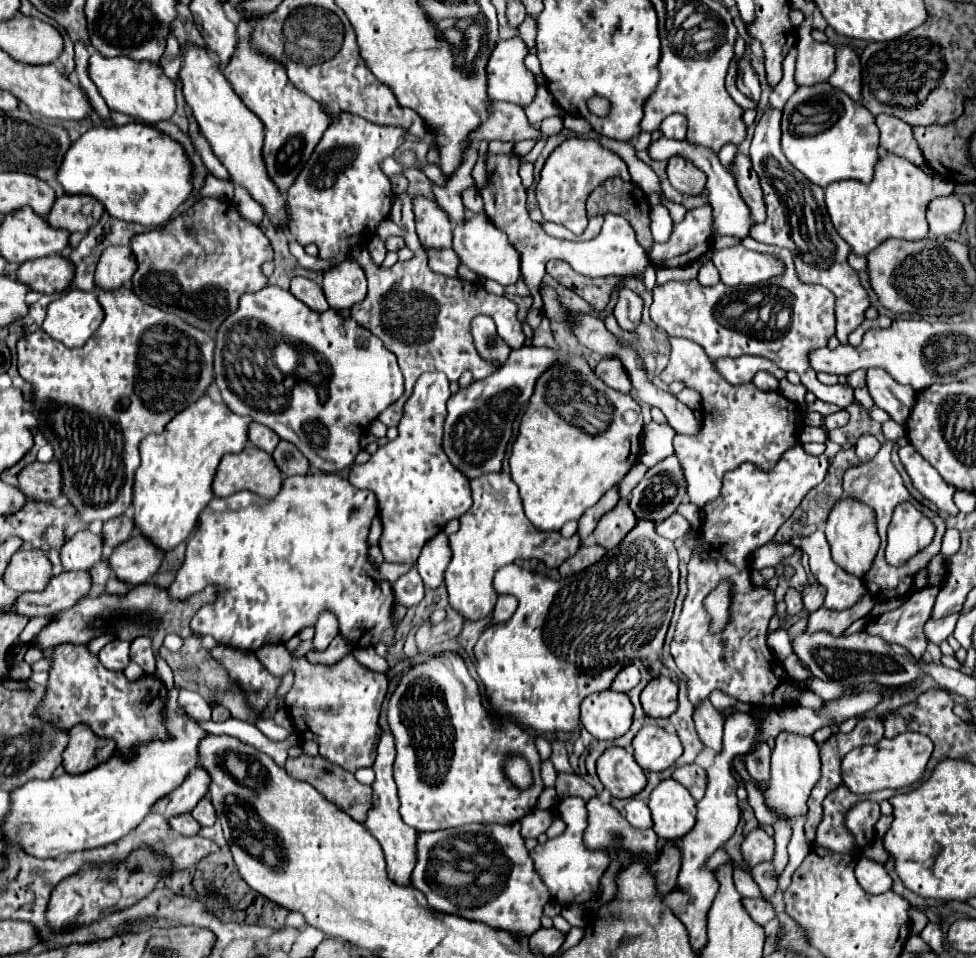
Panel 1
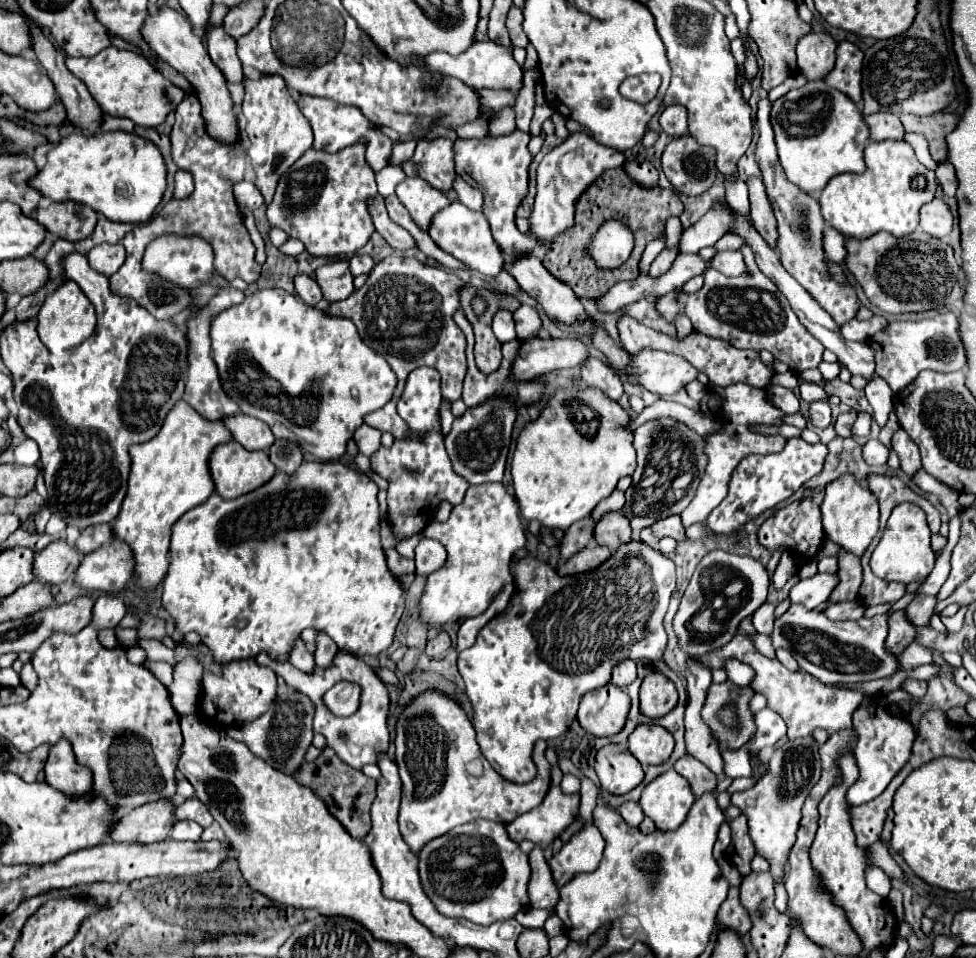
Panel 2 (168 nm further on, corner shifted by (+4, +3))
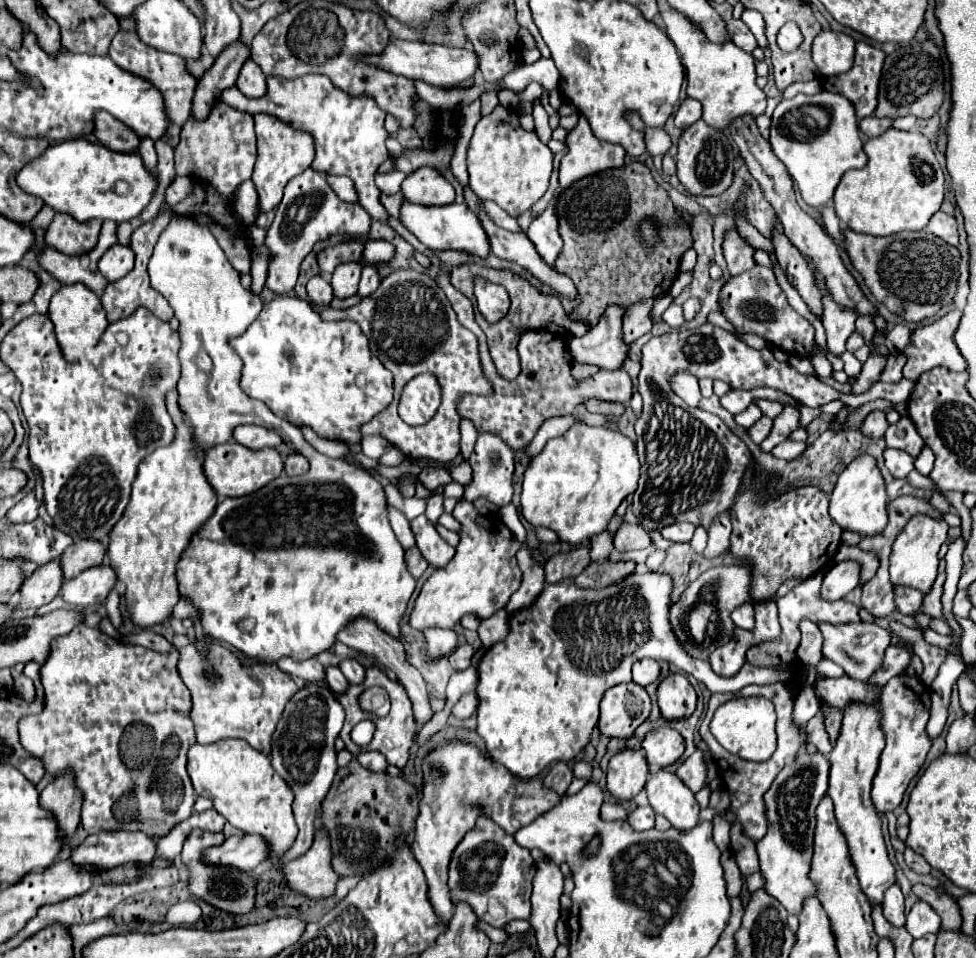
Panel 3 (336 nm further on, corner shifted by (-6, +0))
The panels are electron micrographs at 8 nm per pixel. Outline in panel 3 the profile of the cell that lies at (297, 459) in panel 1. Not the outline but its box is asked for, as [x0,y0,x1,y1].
[284,453,308,477]

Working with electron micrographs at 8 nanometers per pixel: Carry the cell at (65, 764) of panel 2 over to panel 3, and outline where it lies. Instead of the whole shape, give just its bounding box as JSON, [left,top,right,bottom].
[40,775,82,839]

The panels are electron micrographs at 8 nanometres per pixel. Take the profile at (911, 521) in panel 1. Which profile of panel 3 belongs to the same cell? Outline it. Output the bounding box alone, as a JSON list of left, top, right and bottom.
[890,515,948,595]

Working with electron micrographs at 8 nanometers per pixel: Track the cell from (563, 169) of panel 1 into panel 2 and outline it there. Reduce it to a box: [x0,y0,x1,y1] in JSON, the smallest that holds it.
[530,134,626,240]

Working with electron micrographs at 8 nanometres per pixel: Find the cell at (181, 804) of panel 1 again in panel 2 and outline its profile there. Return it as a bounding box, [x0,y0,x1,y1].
[110,800,176,844]

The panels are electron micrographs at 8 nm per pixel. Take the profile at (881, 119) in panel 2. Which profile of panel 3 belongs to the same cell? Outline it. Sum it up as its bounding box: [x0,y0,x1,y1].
[858,117,892,137]

